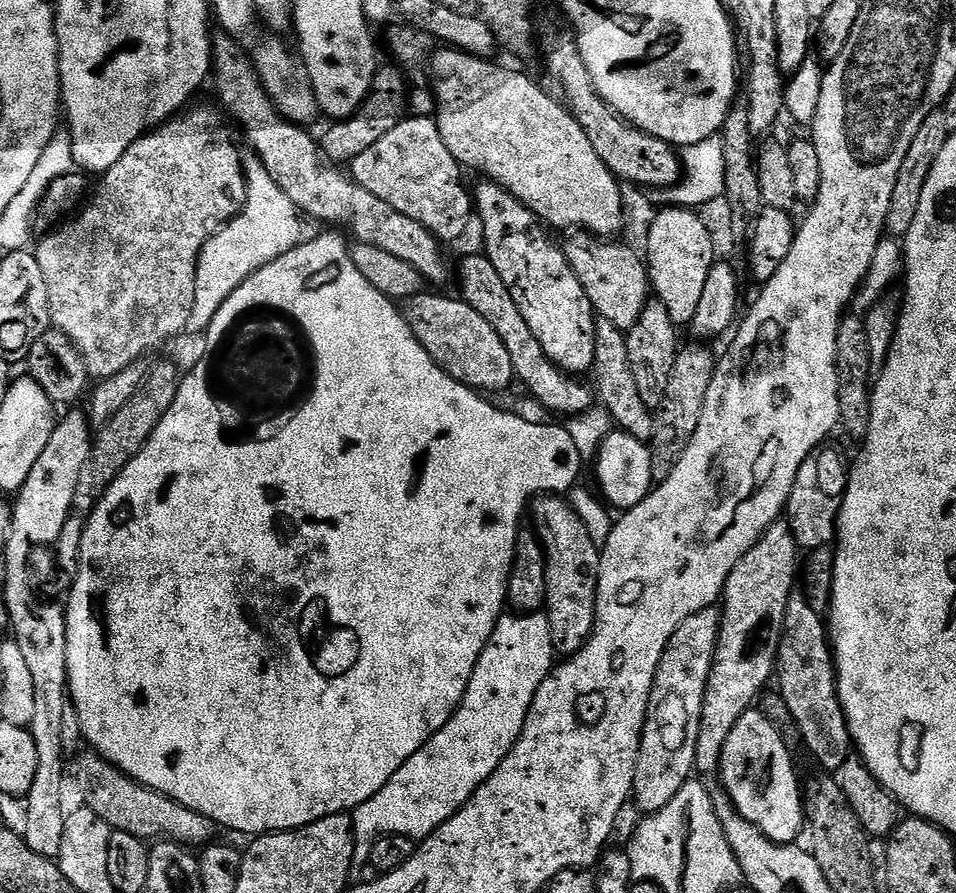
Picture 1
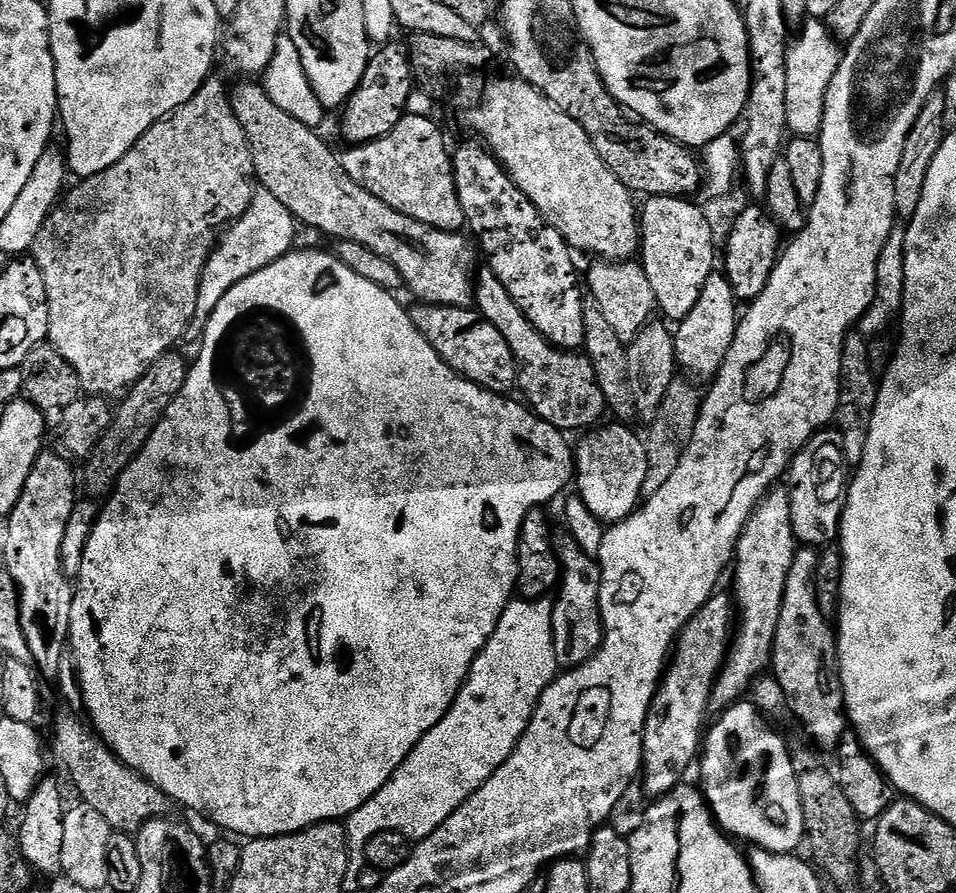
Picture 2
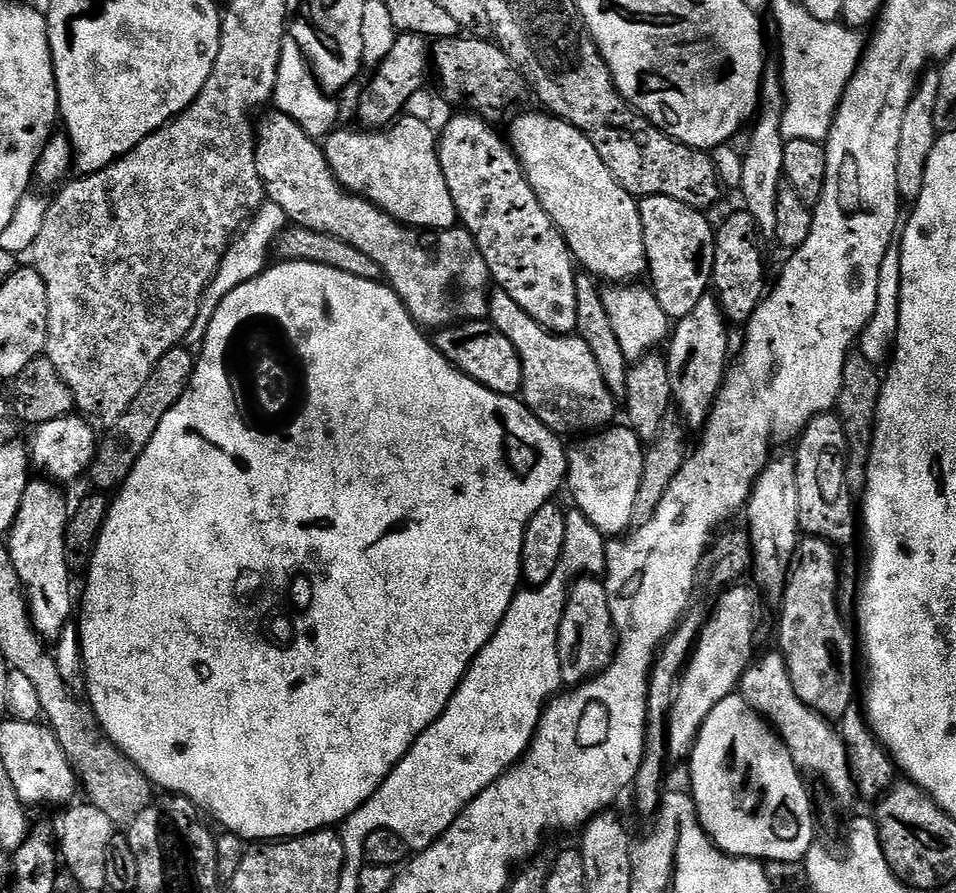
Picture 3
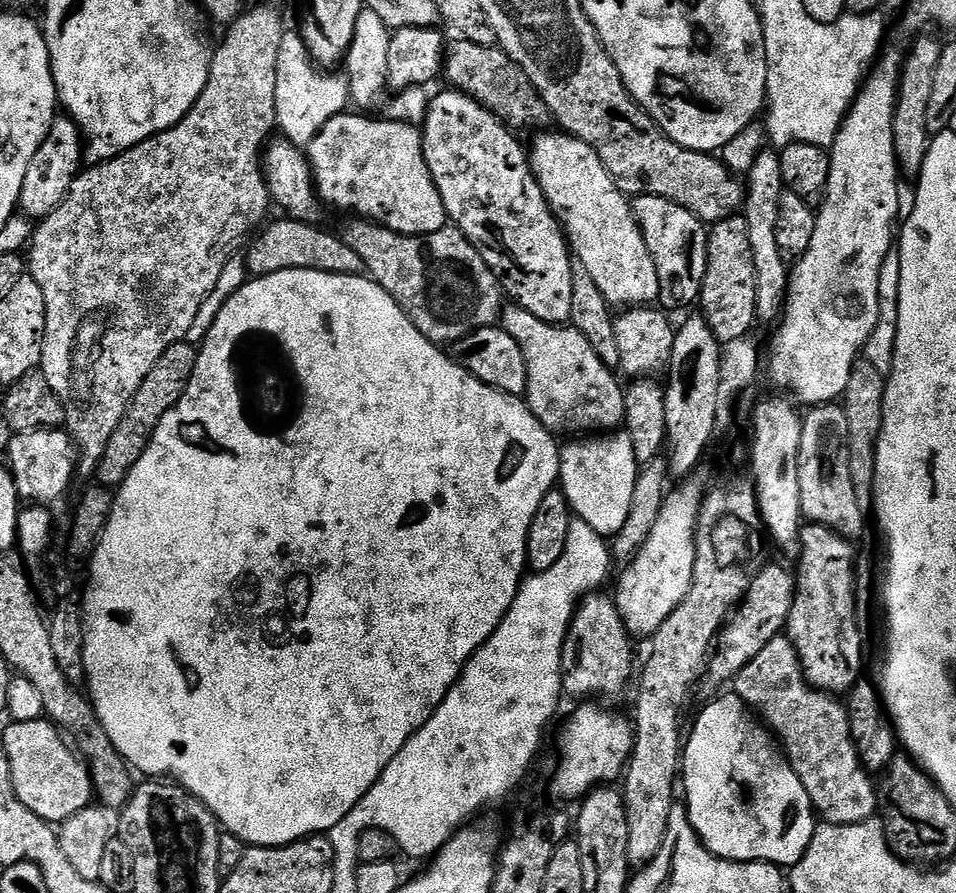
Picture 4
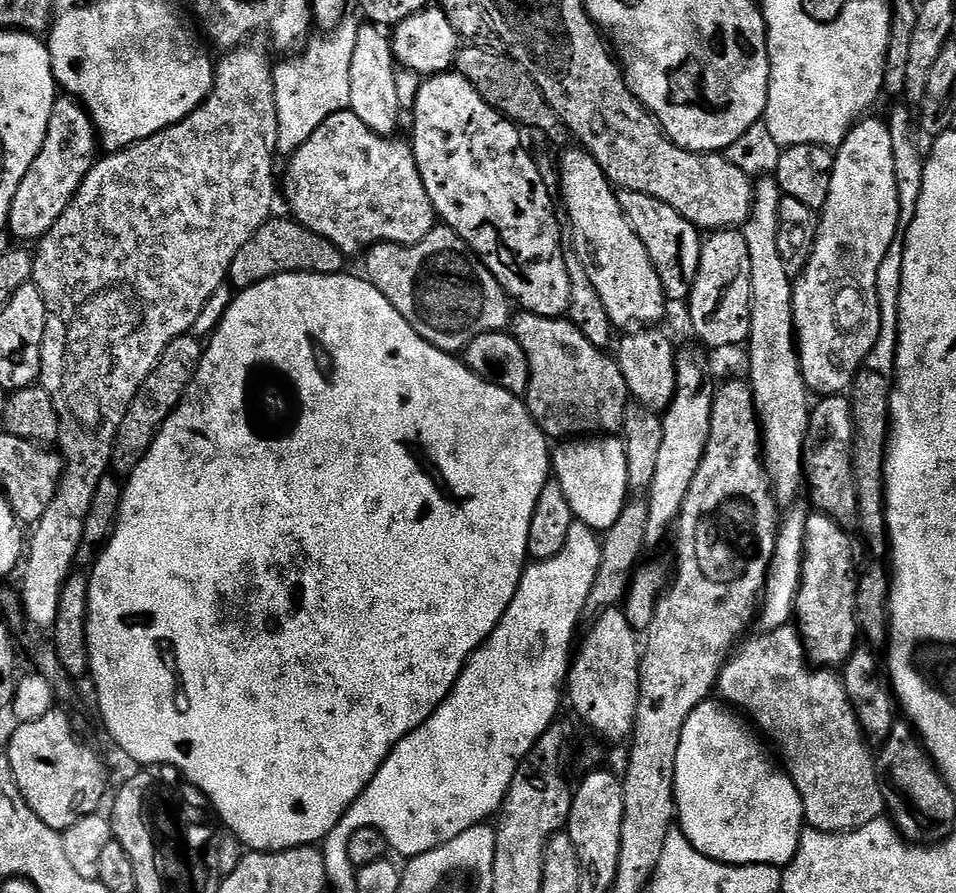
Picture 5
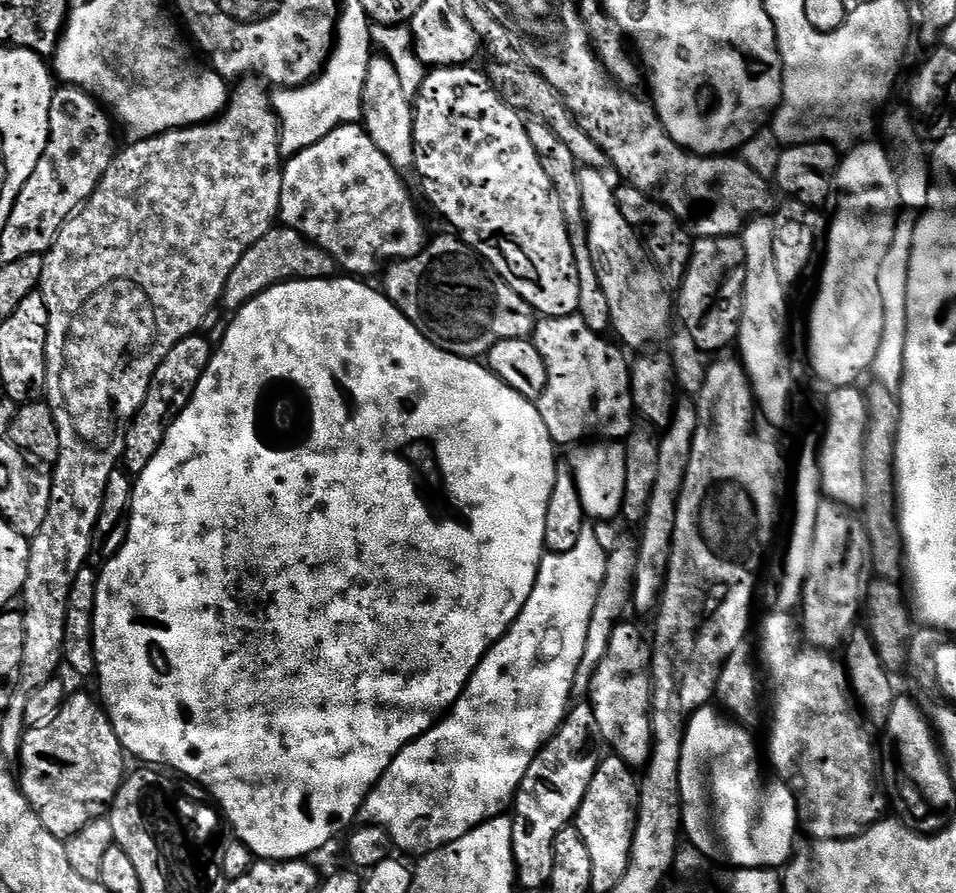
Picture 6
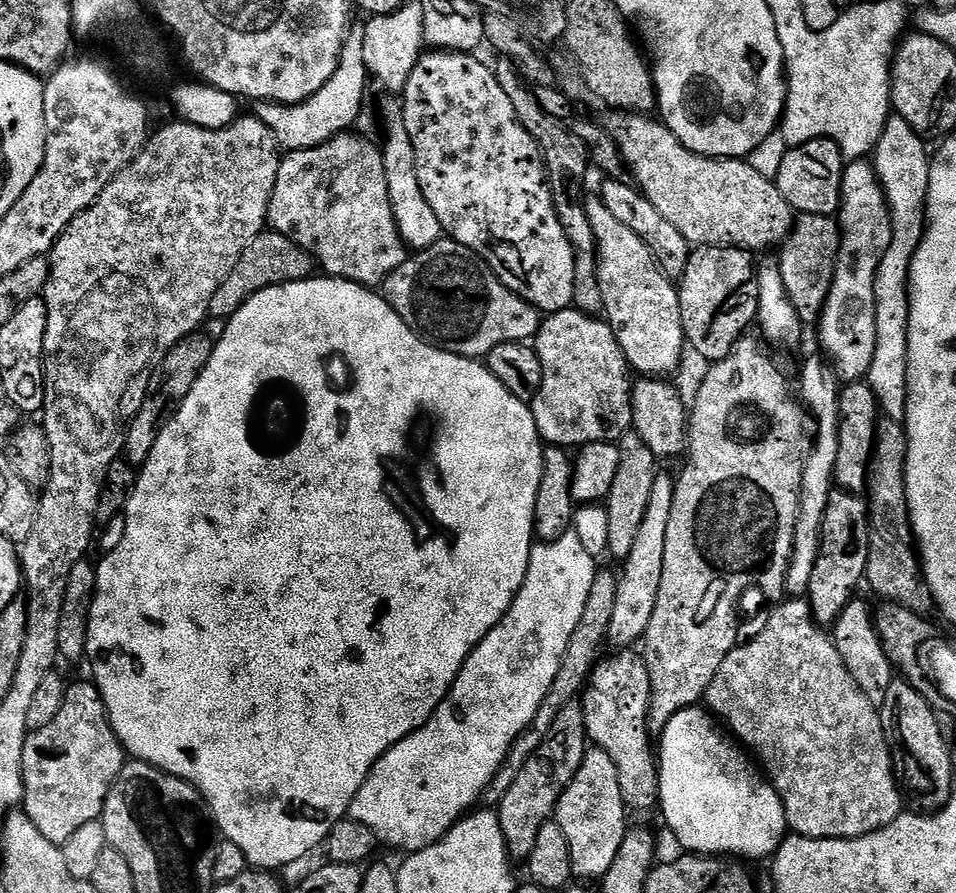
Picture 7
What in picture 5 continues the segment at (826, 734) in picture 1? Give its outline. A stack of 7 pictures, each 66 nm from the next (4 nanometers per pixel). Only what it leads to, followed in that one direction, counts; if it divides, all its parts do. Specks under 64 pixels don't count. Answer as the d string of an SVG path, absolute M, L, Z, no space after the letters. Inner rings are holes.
M817 511L809 515L804 531L804 561L800 575L800 589L796 595L794 624L804 643L807 659L821 669L836 670L846 665L857 650L856 635L858 638L862 632L857 609L858 573L862 568L862 563L860 564L861 545L857 537L855 535L852 537L848 532L851 531L845 525Z

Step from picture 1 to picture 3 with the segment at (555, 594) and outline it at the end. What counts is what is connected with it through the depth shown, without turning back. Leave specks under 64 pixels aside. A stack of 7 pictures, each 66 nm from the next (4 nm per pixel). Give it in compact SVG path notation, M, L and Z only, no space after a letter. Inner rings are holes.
M581 578L568 589L568 601L562 614L562 626L558 626L558 662L560 663L560 678L565 685L575 686L599 676L608 669L608 664L616 657L618 637L616 627L610 614L608 592L603 583L596 578Z

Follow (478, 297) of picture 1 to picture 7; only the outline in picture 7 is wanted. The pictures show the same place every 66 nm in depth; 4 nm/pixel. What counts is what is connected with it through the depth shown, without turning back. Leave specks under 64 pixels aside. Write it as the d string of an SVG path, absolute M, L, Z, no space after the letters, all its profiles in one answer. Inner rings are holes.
M573 306L551 313L541 323L534 337L534 347L542 362L544 377L539 394L530 402L541 441L561 449L575 449L586 444L606 444L619 441L632 428L633 377L628 377L630 365L622 346L612 332L607 319L587 316Z

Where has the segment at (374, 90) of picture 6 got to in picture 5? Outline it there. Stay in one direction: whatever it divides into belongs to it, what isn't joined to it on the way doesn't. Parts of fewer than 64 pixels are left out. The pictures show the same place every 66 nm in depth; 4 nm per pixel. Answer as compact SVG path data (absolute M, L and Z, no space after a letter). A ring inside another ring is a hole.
M370 22L363 23L355 42L350 66L349 109L364 125L380 136L395 135L402 106L398 100L398 65L393 58L392 41L381 27Z

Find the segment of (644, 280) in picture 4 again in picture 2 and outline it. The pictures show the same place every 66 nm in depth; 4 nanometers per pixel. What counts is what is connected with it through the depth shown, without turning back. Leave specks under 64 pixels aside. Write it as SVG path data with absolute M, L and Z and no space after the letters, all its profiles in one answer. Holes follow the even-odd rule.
M464 74L459 77L460 85L456 88L456 108L460 111L461 122L470 131L477 132L481 136L477 137L482 141L484 147L499 160L500 165L508 172L509 178L518 186L518 190L522 190L522 194L526 194L526 198L530 198L530 202L539 210L540 217L554 230L558 230L558 234L562 234L562 238L568 243L569 248L577 253L589 252L590 255L596 256L592 258L599 258L604 262L631 261L641 251L641 225L638 223L638 204L632 201L635 199L627 186L604 165L598 150L594 150L586 130L582 130L582 126L578 122L574 122L574 118L562 114L562 110L558 110L558 106L554 106L554 102L550 102L538 89L530 86L525 80L511 78L512 80L484 81L482 77L483 75L480 74Z

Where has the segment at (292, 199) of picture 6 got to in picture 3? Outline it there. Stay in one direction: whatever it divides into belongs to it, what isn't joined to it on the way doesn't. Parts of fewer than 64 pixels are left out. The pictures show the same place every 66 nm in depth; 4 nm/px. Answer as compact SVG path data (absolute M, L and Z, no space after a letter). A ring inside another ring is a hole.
M404 114L383 130L333 130L323 137L324 157L343 188L369 200L401 224L421 230L455 228L458 217L454 198L450 198L450 186L442 174L438 136L432 128L431 123Z

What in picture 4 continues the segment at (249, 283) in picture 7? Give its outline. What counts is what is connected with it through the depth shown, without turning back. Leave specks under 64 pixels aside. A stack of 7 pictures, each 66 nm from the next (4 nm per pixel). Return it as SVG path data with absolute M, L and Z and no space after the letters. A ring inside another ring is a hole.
M283 219L274 221L272 225L269 223L259 233L261 236L257 235L247 245L246 267L253 277L263 278L282 270L318 270L335 276L359 276L365 271L362 258L358 258L358 254L354 254L337 233L335 236L332 232L323 232L320 226L304 224L301 220Z

